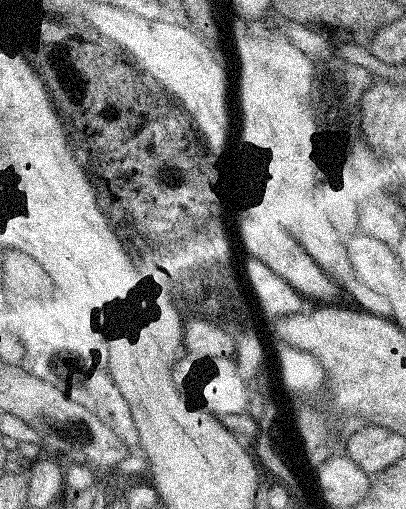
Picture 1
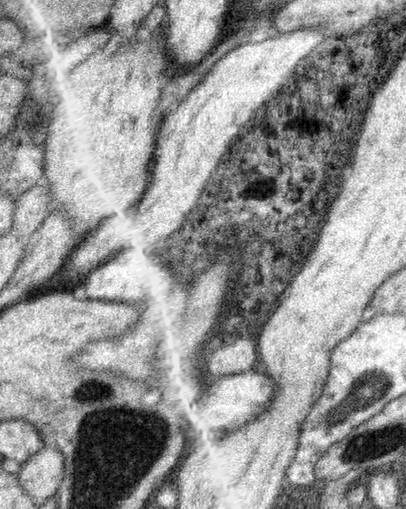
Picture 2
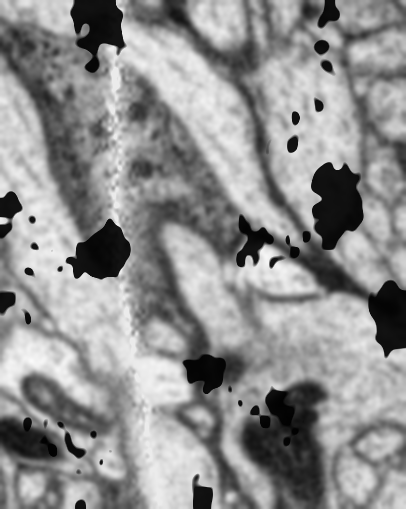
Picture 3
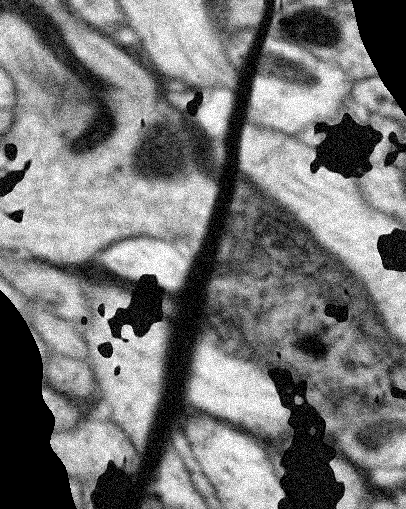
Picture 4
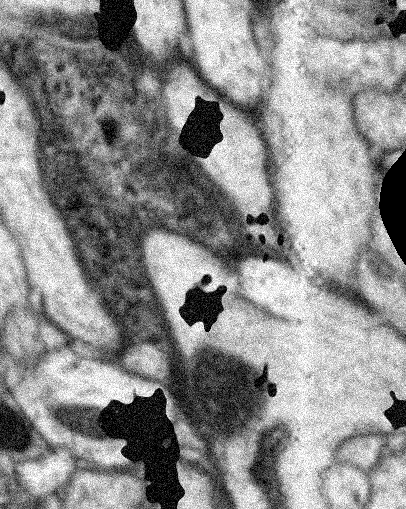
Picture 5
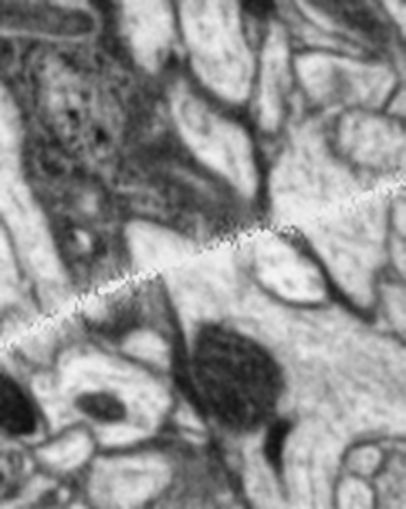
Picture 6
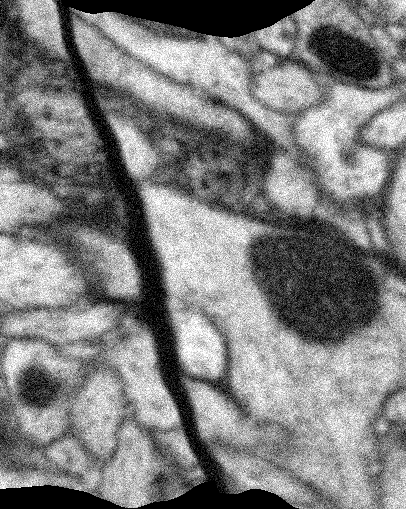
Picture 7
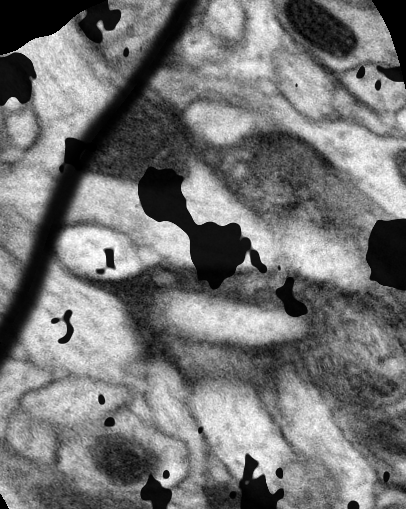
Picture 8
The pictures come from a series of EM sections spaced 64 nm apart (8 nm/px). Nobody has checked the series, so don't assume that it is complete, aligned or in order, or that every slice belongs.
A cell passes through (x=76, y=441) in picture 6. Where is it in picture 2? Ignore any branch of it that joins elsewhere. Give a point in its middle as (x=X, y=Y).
(x=382, y=492)

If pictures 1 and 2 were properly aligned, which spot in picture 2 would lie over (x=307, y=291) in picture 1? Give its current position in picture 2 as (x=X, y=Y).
(x=77, y=279)

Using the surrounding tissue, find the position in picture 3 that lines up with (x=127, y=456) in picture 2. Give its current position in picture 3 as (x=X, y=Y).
(x=274, y=455)

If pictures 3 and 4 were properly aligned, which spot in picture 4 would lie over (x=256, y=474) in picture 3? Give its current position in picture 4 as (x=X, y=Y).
(x=98, y=64)

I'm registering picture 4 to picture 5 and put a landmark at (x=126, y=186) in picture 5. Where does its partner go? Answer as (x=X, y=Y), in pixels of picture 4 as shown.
(x=274, y=295)

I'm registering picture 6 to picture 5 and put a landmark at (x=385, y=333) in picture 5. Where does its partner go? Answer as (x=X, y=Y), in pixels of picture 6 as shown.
(x=395, y=340)

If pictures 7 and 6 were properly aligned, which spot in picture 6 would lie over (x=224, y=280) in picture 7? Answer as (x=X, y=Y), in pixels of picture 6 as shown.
(x=229, y=297)

